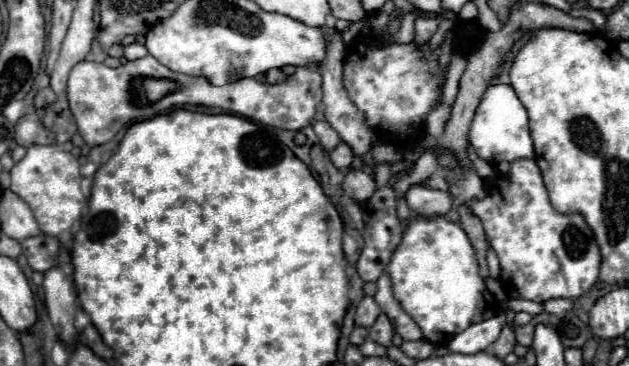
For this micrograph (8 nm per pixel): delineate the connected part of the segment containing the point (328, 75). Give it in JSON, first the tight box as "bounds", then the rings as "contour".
{"bounds":[321,26,373,162],"contour":[[[327,26],[325,28],[325,60],[321,64],[321,76],[323,76],[323,104],[325,104],[325,118],[327,124],[341,136],[341,140],[345,144],[349,144],[353,156],[361,158],[363,162],[369,160],[371,154],[371,146],[373,146],[373,132],[365,128],[363,124],[363,116],[361,112],[355,108],[355,104],[349,100],[343,84],[341,84],[341,76],[343,76],[343,56],[345,56],[345,44],[343,38],[339,34],[337,28]]]}

